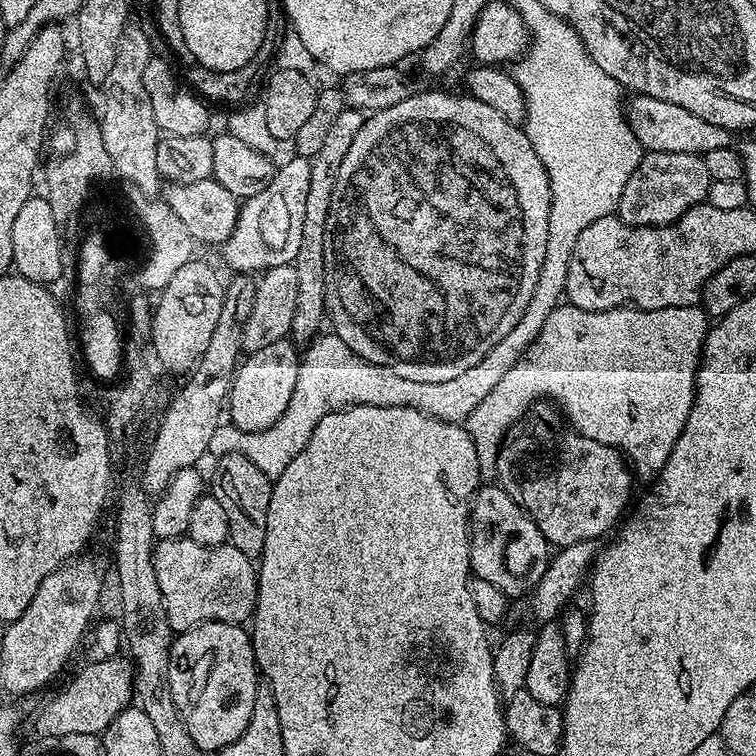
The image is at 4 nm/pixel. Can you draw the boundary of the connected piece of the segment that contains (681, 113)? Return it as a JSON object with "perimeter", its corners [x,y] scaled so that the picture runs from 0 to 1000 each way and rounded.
{"perimeter":[[[845,124],[835,128],[837,132],[828,138],[828,152],[831,164],[836,168],[836,175],[844,183],[844,188],[852,197],[860,201],[919,201],[930,204],[944,198],[946,196],[967,196],[970,176],[962,169],[951,169],[939,161],[934,161],[934,156],[923,156],[923,151],[913,151],[913,146],[902,146],[902,140],[897,140],[892,135],[876,135],[876,130],[860,130]]]}

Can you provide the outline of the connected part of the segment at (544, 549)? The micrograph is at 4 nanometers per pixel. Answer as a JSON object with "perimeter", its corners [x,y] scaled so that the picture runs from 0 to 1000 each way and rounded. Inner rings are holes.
{"perimeter":[[[660,643],[630,647],[622,673],[619,721],[628,766],[659,775],[659,780],[668,783],[673,791],[702,784],[725,753],[725,714],[693,673],[687,672],[680,659],[675,659],[675,653],[669,653]]]}

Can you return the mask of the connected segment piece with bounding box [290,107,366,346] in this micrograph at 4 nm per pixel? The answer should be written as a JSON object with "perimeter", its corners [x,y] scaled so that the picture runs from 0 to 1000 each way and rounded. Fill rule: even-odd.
{"perimeter":[[[456,142],[454,148],[442,156],[437,173],[426,192],[426,198],[410,209],[410,251],[405,255],[405,283],[399,288],[399,325],[394,325],[394,336],[389,353],[394,362],[394,405],[389,405],[389,426],[384,450],[392,458],[406,458],[425,443],[431,429],[431,294],[437,278],[437,262],[442,257],[442,241],[447,235],[447,225],[452,220],[452,209],[458,209],[458,198],[463,198],[463,188],[468,188],[468,177],[479,172],[483,149],[472,143]]]}

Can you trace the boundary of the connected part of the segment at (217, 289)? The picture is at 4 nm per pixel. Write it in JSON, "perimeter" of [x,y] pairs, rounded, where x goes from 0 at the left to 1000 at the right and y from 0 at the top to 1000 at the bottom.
{"perimeter":[[[255,341],[231,360],[230,368],[225,368],[217,381],[210,382],[212,398],[204,402],[198,418],[198,440],[201,460],[220,491],[243,495],[258,487],[265,470],[278,454],[283,431],[288,431],[298,380],[298,372],[286,366],[278,351],[269,349],[263,341]]]}

